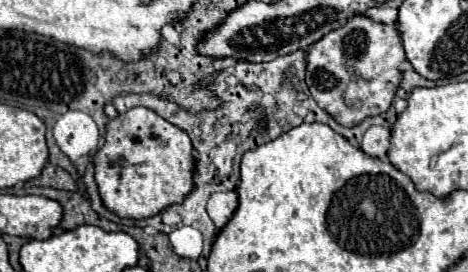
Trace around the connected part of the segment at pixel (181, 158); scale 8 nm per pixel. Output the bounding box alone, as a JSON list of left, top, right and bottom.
[93,107,193,219]

